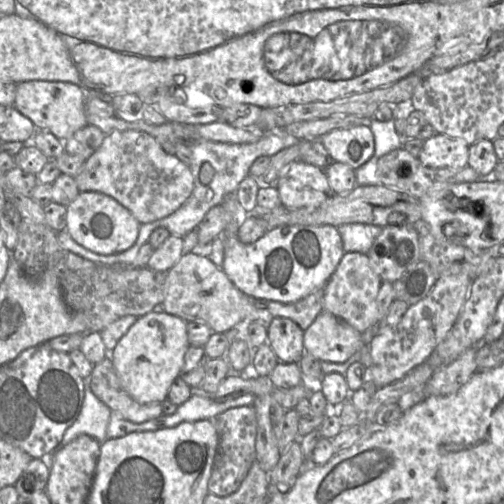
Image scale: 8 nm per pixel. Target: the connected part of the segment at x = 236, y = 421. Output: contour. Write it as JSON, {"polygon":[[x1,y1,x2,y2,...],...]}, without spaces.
{"polygon":[[253,406,231,408,219,414,214,420,218,433,218,448,212,473,208,481,210,494,225,497,234,493,247,476,256,457,257,417]]}

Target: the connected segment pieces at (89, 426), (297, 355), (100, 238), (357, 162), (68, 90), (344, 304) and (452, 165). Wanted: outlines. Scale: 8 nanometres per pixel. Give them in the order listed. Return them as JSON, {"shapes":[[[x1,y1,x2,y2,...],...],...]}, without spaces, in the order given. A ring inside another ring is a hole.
{"shapes":[[[89,379,85,381,84,400,75,422,65,431,60,446,64,446,80,435,88,435,99,442,107,439,110,408,92,392]],[[274,318,267,326,267,343,273,349,278,362,298,363,305,354,304,331,291,319]],[[80,192,67,206,66,230,78,244,94,253,110,255,129,249,137,240,140,225,127,208,101,192]],[[368,125,334,129,319,138,332,159,356,169,374,154,374,135]],[[30,80,17,83,13,107,28,117,38,131,50,131,64,141,88,125,85,114,86,97,87,92,71,82]],[[345,252,334,273,324,286,323,311,332,313,363,333,379,324,377,295,381,278,373,271,367,254]],[[435,133,424,140,417,158,427,167,460,170,468,166,469,146,461,139]]]}

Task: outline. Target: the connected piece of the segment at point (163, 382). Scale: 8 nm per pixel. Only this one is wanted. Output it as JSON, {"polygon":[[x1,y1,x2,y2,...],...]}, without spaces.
{"polygon":[[158,309,138,317,136,322,118,341,113,351,109,351,109,353,122,388,134,400,142,404,162,403,167,399,172,383,180,375,184,365,185,353,189,346,187,321]]}

